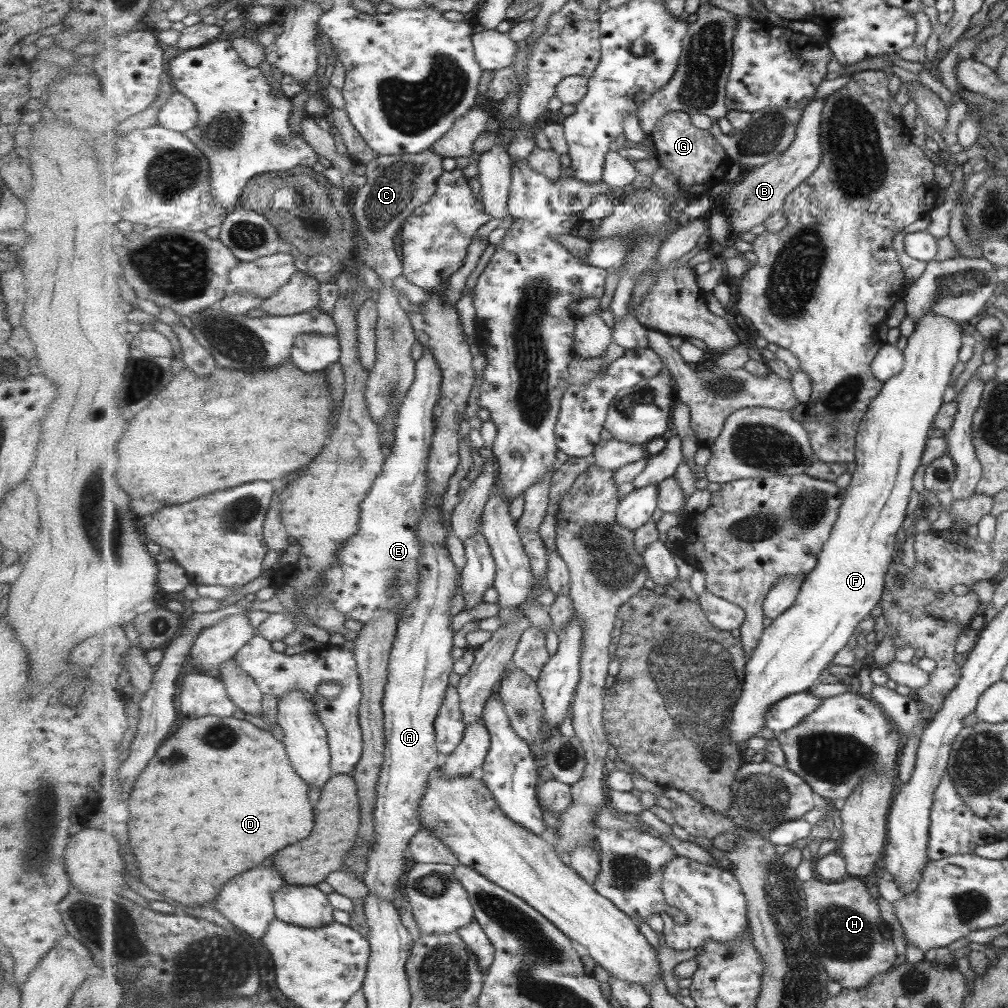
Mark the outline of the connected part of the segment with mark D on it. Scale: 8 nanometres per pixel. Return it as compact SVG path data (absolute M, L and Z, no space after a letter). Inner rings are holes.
M212 715L206 716L201 720L184 718L178 730L160 746L149 767L139 775L137 786L132 790L130 796L131 820L123 826L122 830L125 830L125 828L127 830L122 832L122 834L127 836L124 844L127 844L125 851L128 857L129 844L135 850L133 854L137 856L137 862L139 862L141 880L147 886L151 886L155 892L159 892L159 894L163 894L167 898L177 900L177 902L173 903L177 904L178 907L185 905L190 907L211 906L213 902L217 901L217 897L221 895L223 887L231 878L235 878L241 872L247 872L247 870L251 870L255 866L261 866L271 854L279 852L281 848L285 848L289 844L297 844L299 840L309 838L316 825L315 809L313 804L309 802L309 789L311 786L307 784L307 781L303 782L301 776L295 774L289 756L290 754L287 753L284 741L277 740L271 734L271 731L258 728L255 724L247 722L247 720L234 717L213 717Z

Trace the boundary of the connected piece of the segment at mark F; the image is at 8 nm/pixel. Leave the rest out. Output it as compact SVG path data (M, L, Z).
M937 313L922 314L914 329L906 338L903 370L884 383L882 391L871 403L857 439L856 464L846 497L841 507L838 522L833 527L830 539L819 555L818 566L805 578L798 599L790 610L773 620L766 628L755 650L749 658L747 678L743 694L735 705L730 735L734 742L744 747L746 742L767 726L767 712L774 704L799 692L807 692L819 682L819 675L833 658L847 646L857 626L869 618L871 610L880 604L885 592L886 574L893 557L897 555L897 532L907 516L907 499L911 492L911 477L919 466L921 452L925 448L927 432L932 427L935 414L940 412L941 396L951 380L951 370L959 362L957 352L961 348L961 324Z

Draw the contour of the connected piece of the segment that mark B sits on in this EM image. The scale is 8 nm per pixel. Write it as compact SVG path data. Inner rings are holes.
M827 97L813 99L803 110L801 122L798 124L796 140L783 155L769 164L753 168L745 177L724 183L719 182L709 192L712 199L719 198L726 207L725 214L730 220L733 238L743 232L750 232L753 227L765 224L776 212L784 211L784 205L789 194L803 182L812 177L819 169L823 159L823 144L821 144L821 126Z

